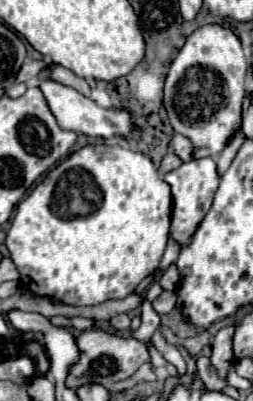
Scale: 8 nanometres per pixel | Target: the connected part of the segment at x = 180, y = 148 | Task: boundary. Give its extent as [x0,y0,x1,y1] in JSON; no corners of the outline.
[169,135,193,163]

